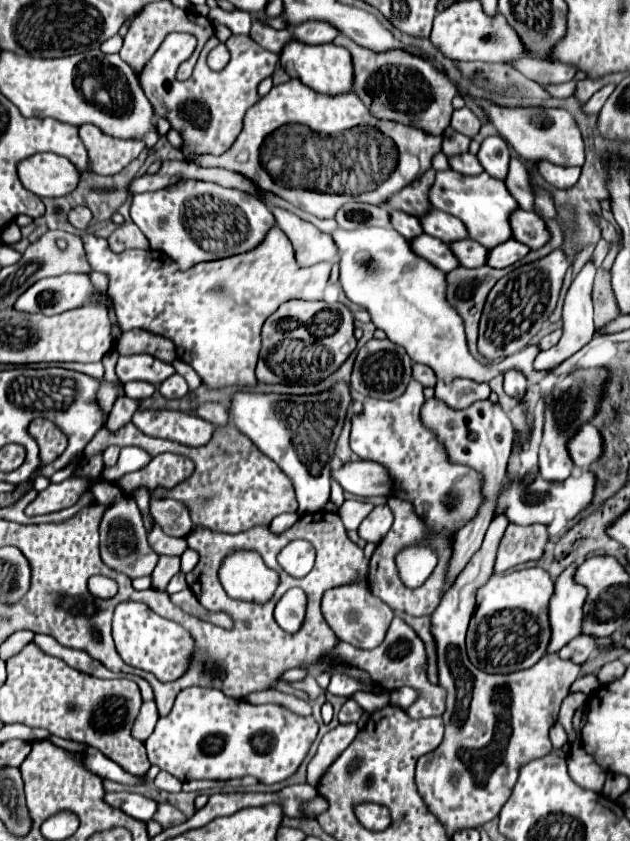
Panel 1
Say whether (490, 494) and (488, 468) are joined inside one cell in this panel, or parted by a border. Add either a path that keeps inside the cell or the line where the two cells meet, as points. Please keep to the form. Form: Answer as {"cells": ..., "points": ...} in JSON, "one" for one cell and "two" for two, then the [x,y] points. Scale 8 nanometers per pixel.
{"cells":"one","points":[[491,481]]}

